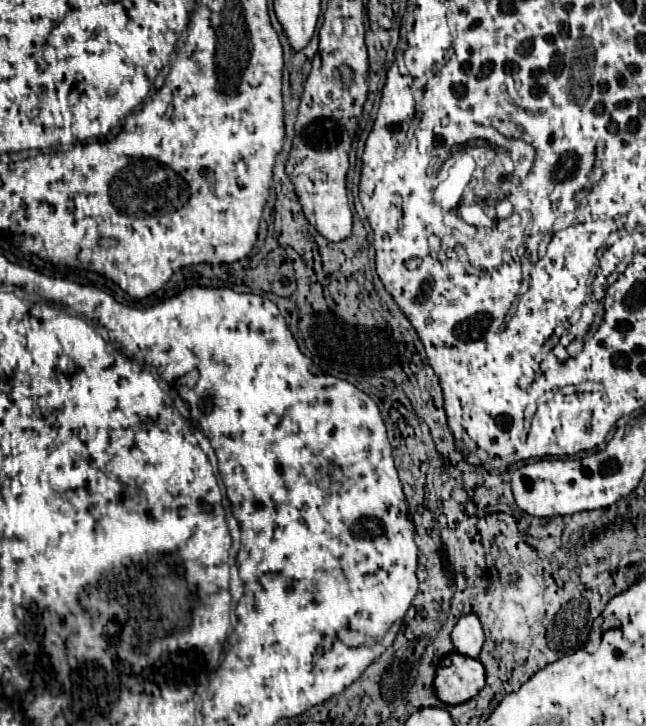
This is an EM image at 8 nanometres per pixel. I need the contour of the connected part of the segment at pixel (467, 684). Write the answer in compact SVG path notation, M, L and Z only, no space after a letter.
M452 652L436 670L434 690L446 704L462 704L484 688L484 666L470 656Z

